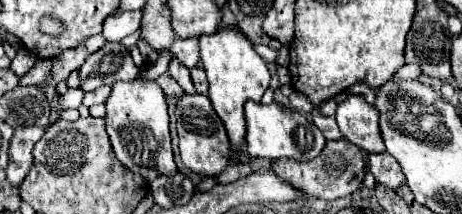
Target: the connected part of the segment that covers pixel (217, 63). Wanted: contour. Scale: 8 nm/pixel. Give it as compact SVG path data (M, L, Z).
M226 28L210 36L200 38L200 54L202 54L202 64L208 76L208 98L224 122L226 134L230 138L230 148L232 152L240 152L244 144L244 134L246 134L246 120L244 120L244 104L248 100L260 102L262 94L266 92L270 84L270 72L266 62L254 52L252 42L248 38L242 38L236 28Z

